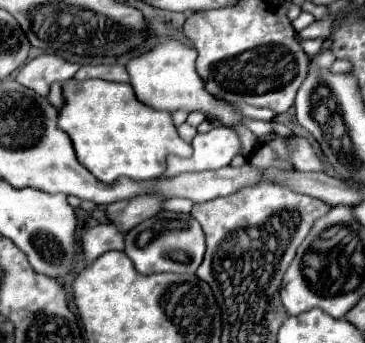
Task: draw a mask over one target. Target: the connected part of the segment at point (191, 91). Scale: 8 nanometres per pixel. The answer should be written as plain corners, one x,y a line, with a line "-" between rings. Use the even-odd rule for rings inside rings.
157,37
157,43
143,55
139,57
133,57
125,67
127,67
127,73
131,77
131,85
135,89
135,95
139,101
155,107
155,109
161,109
161,111
177,111
177,109
183,109
187,113
193,113
193,111
201,111
201,113
209,113
213,117
217,117
223,125
235,125
235,123
243,123
247,125
255,137
265,137
269,133
277,133
281,137
289,137
293,135
289,127
281,125
281,123
269,123
269,121
245,121
241,119
241,115
231,107
227,105
225,101
219,101
215,99
213,95
209,95
201,83
201,77
197,75
195,71
195,49
183,45
181,41
177,39
171,39
171,37

